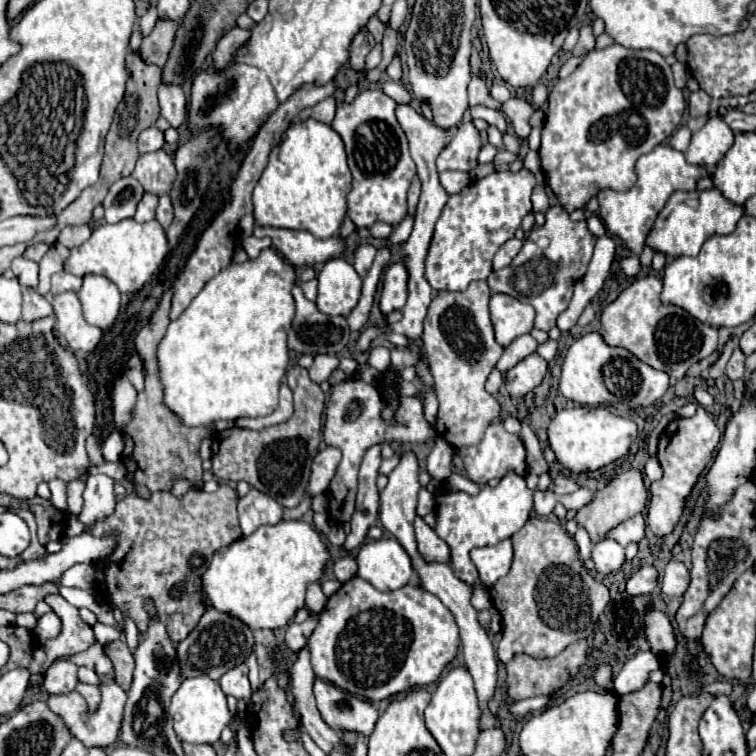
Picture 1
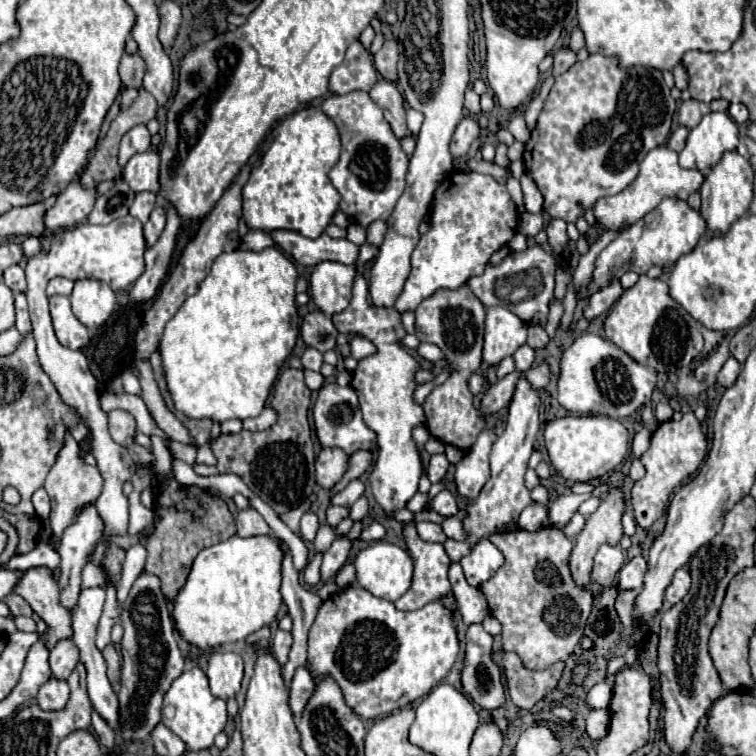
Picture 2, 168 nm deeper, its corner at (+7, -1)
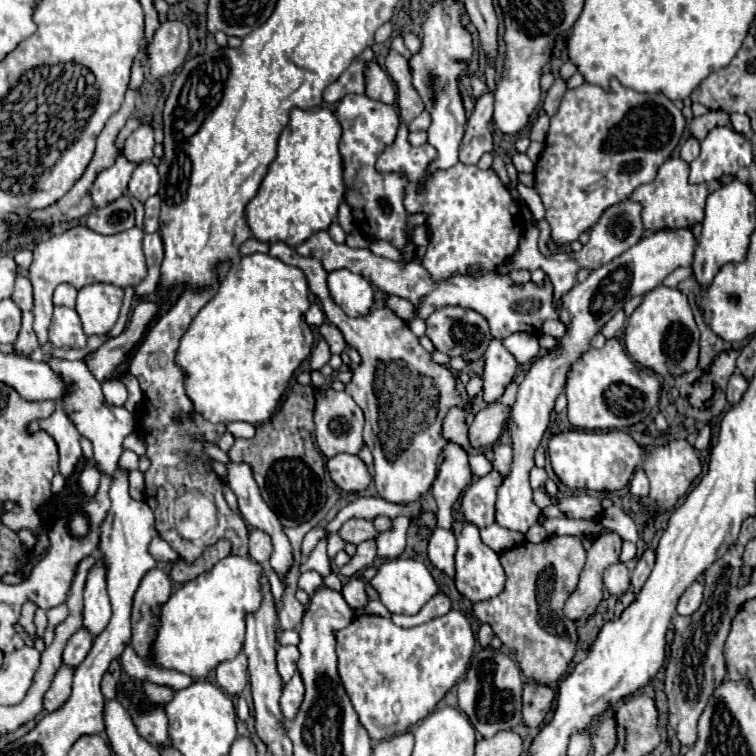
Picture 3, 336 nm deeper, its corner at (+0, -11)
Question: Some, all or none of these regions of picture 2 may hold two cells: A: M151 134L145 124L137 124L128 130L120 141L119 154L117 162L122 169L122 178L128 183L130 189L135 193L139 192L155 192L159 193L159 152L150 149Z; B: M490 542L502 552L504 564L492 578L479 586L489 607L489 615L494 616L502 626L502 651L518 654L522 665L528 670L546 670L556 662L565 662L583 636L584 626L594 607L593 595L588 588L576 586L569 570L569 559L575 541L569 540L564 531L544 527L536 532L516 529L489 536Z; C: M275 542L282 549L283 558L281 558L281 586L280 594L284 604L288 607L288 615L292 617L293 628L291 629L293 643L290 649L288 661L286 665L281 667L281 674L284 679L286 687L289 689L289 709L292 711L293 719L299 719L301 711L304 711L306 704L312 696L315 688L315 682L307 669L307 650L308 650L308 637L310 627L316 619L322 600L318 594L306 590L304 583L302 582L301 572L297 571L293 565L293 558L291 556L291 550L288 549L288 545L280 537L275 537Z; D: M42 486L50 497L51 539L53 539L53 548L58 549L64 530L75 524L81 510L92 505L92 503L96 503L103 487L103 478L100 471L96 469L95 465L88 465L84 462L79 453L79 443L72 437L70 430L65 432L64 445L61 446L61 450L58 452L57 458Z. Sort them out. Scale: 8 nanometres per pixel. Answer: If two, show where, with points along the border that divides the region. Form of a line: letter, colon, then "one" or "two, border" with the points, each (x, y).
A: two, border (149, 149), (135, 153), (126, 162), (122, 170)
B: one
C: two, border (305, 666), (301, 665), (293, 672), (288, 687)
D: one

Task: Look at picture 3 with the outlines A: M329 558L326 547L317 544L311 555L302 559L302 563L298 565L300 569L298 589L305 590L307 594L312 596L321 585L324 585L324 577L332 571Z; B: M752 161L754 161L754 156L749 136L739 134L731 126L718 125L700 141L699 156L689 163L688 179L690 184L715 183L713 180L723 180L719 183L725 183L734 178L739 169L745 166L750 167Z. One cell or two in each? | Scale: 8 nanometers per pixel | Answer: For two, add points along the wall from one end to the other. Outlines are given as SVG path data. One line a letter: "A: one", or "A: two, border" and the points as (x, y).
A: two, border (300, 573), (306, 569), (315, 569), (323, 577)
B: one

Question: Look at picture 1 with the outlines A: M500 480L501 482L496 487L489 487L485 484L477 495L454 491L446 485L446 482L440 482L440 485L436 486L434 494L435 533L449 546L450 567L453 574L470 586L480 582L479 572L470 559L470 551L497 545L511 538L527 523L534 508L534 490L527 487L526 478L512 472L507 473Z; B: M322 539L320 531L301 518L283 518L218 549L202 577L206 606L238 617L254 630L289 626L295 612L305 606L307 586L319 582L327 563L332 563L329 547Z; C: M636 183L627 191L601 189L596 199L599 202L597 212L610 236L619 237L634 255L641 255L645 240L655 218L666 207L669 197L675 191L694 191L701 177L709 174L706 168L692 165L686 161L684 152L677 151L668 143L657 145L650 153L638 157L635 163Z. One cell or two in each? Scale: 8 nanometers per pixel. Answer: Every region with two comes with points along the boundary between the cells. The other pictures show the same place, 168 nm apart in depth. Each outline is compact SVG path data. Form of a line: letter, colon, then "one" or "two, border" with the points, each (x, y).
A: one
B: one
C: one

